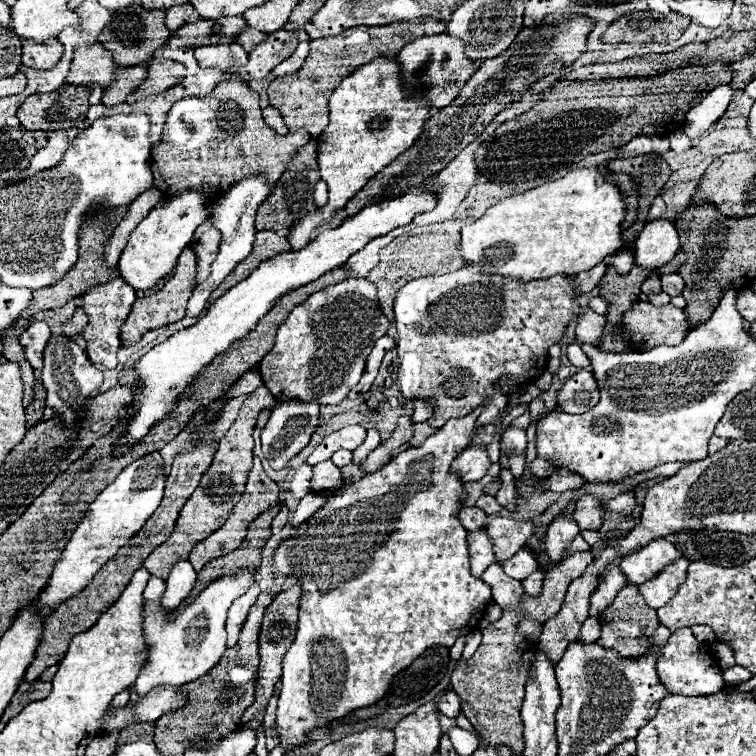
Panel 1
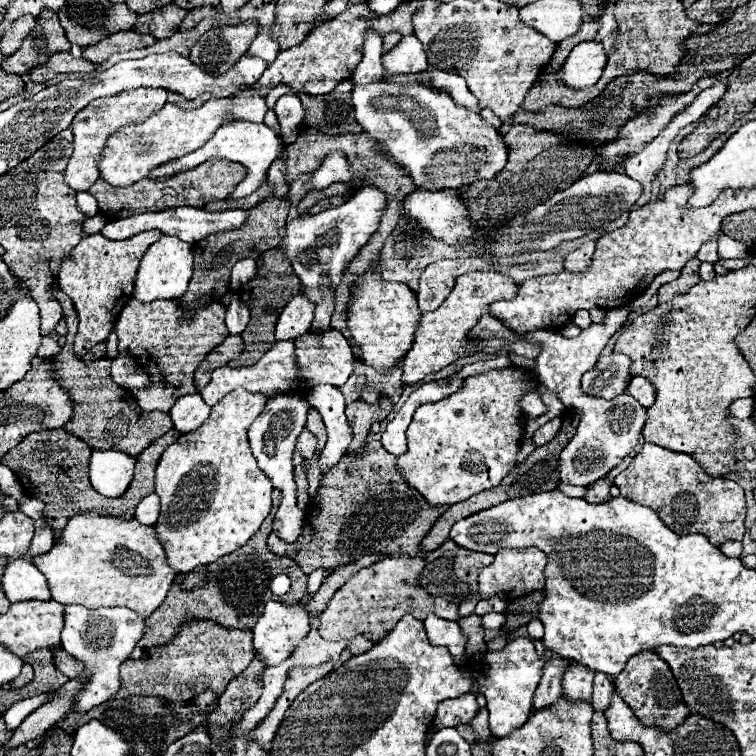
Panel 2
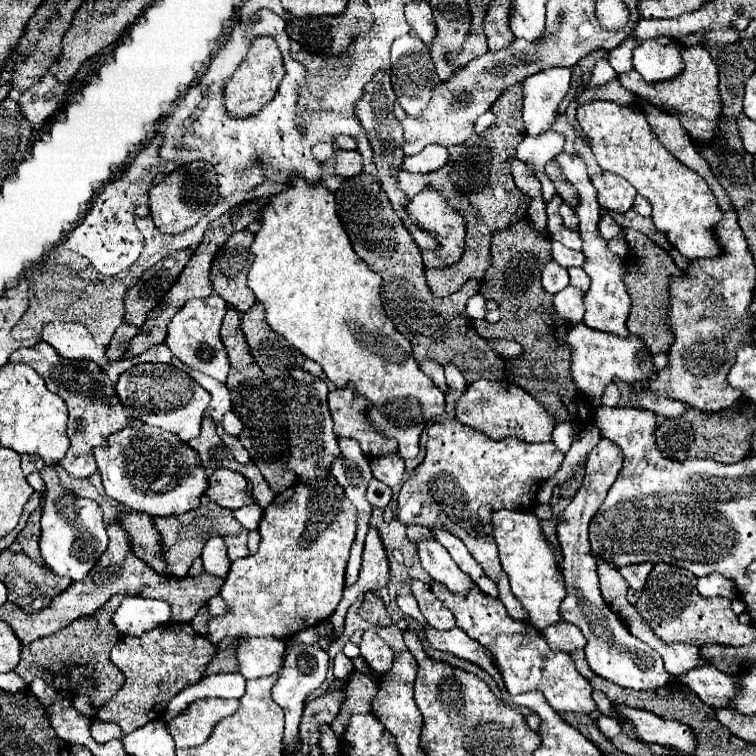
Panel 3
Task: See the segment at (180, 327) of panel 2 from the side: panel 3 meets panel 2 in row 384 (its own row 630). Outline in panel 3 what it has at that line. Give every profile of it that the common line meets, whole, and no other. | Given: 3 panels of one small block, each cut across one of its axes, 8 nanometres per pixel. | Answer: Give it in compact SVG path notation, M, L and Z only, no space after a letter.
M186 622L158 626L142 636L124 636L110 650L110 660L124 672L126 682L102 708L96 710L94 718L118 724L124 734L162 718L168 700L186 686L196 684L204 676L204 668L214 654L216 646L196 634Z

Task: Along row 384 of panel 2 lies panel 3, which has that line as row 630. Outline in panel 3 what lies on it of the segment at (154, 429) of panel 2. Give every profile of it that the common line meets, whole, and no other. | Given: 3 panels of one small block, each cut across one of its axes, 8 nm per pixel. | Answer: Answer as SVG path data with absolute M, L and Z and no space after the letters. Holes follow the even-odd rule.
M128 592L114 594L100 610L96 610L94 616L82 616L80 620L74 620L64 630L60 630L48 638L40 638L28 646L22 646L20 662L14 668L14 672L24 680L24 684L32 684L32 680L36 680L36 678L44 680L62 698L72 700L78 694L86 694L90 698L90 702L94 704L94 708L100 708L100 704L106 704L112 698L112 694L118 692L124 684L124 674L112 664L108 652L114 648L116 642L122 640L120 632L114 628L112 616L126 596L130 596L130 594ZM82 678L90 678L94 682L92 692L82 692L78 688L78 680L82 680Z

